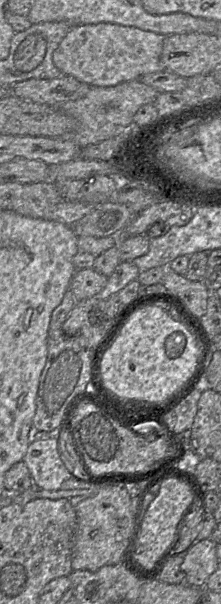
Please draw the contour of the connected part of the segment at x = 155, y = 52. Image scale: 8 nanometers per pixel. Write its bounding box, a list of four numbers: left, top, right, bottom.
[52,23,164,87]

